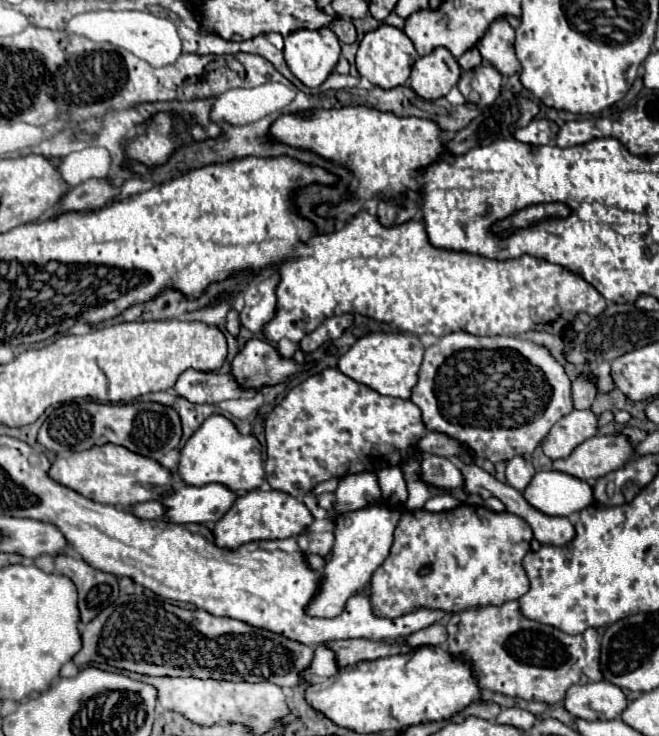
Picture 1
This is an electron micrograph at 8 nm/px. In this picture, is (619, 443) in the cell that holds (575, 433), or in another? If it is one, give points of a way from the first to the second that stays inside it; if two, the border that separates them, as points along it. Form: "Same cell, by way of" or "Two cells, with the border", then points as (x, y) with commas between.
Two cells, with the border (554, 461), (568, 458), (577, 446), (580, 446), (583, 442), (585, 442), (585, 440), (593, 438), (593, 436), (596, 436), (599, 433)

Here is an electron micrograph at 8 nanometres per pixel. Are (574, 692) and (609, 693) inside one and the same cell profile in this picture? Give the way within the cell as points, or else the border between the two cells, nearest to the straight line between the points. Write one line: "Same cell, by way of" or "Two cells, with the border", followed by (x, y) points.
Same cell, by way of (592, 692)

